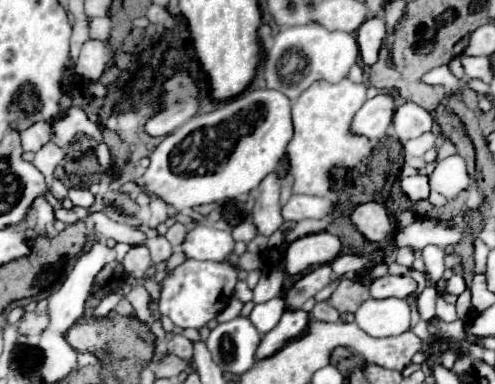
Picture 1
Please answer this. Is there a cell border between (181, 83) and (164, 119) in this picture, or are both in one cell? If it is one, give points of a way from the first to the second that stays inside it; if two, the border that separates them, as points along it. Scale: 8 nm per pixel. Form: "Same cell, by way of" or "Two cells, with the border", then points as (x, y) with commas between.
Same cell, by way of (169, 101)

